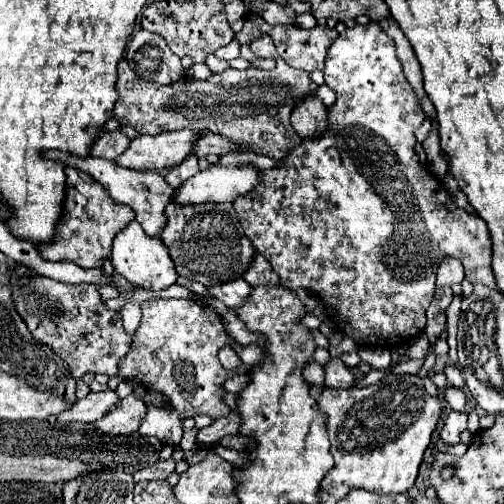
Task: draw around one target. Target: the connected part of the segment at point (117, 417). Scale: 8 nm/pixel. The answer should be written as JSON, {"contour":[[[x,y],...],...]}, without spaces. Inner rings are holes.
{"contour":[[[133,395],[121,399],[111,411],[105,413],[99,421],[93,423],[95,431],[101,435],[131,435],[139,429],[139,423],[145,415],[145,403]]]}

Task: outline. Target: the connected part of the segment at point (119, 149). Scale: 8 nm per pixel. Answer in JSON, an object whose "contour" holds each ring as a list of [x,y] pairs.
{"contour":[[[119,131],[107,133],[107,135],[95,139],[95,143],[91,145],[89,155],[91,155],[91,157],[101,157],[101,159],[113,161],[117,155],[121,155],[121,153],[129,147],[129,141],[131,141],[131,139],[127,139],[127,137],[121,135]]]}

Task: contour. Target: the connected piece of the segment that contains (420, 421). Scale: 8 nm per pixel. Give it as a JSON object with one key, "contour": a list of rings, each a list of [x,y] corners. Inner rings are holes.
{"contour":[[[387,375],[385,381],[369,385],[365,389],[353,387],[349,391],[337,391],[327,387],[317,405],[327,415],[327,433],[331,441],[331,455],[335,459],[333,469],[329,469],[321,481],[321,491],[327,491],[329,495],[341,499],[351,489],[367,489],[373,493],[389,495],[405,493],[413,487],[423,453],[431,443],[431,433],[435,431],[441,417],[441,399],[431,397],[425,391],[423,379],[419,375]]]}

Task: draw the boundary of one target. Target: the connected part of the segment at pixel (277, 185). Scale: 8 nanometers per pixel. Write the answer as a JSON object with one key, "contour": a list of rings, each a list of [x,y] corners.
{"contour":[[[369,21],[367,25],[355,25],[353,29],[347,29],[345,33],[339,35],[339,39],[329,47],[327,59],[325,59],[325,83],[337,93],[337,101],[327,109],[327,131],[319,137],[307,137],[303,139],[297,147],[289,151],[289,155],[277,163],[273,169],[263,169],[259,171],[259,183],[253,191],[237,197],[233,201],[233,207],[237,211],[237,217],[245,229],[245,235],[273,267],[273,271],[279,275],[281,285],[289,289],[307,289],[313,293],[319,303],[323,305],[329,321],[341,329],[347,337],[351,337],[359,347],[365,345],[377,345],[377,347],[395,347],[401,341],[407,341],[425,329],[425,311],[429,303],[433,301],[436,288],[436,273],[439,263],[447,257],[455,257],[463,263],[465,267],[465,279],[471,285],[487,285],[497,289],[493,271],[491,271],[491,235],[487,229],[487,223],[479,215],[471,215],[465,209],[459,209],[453,203],[453,197],[449,197],[447,189],[441,185],[441,181],[429,171],[427,165],[423,165],[415,153],[415,131],[423,123],[425,113],[419,107],[419,99],[415,91],[411,89],[409,81],[403,75],[401,63],[395,55],[395,45],[393,39],[375,23]]]}

